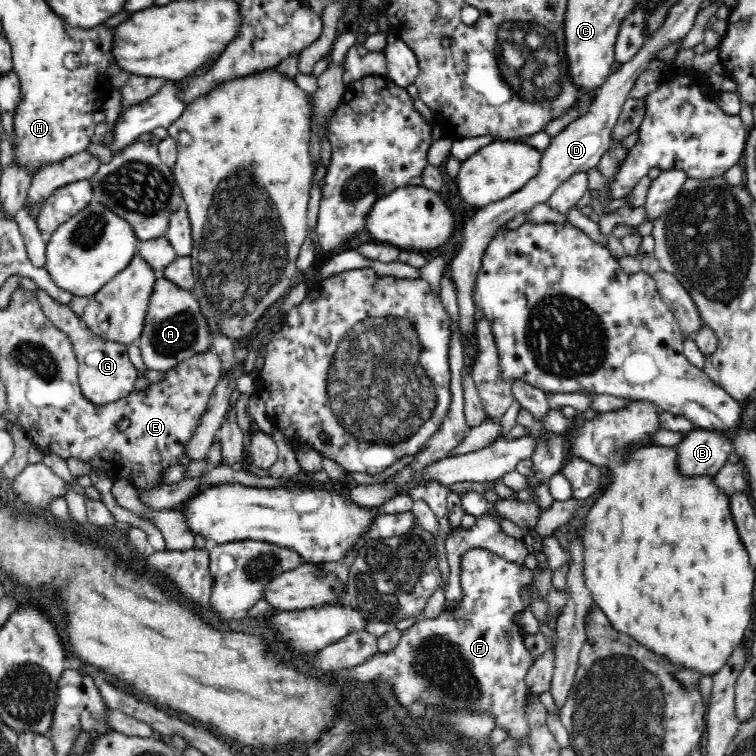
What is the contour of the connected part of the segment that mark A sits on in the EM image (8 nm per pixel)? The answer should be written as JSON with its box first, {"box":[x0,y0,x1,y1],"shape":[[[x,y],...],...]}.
{"box":[140,277,212,372],"shape":[[[162,277],[154,283],[140,336],[140,351],[146,369],[166,372],[196,354],[208,351],[212,337],[200,313],[198,301],[191,291]]]}

